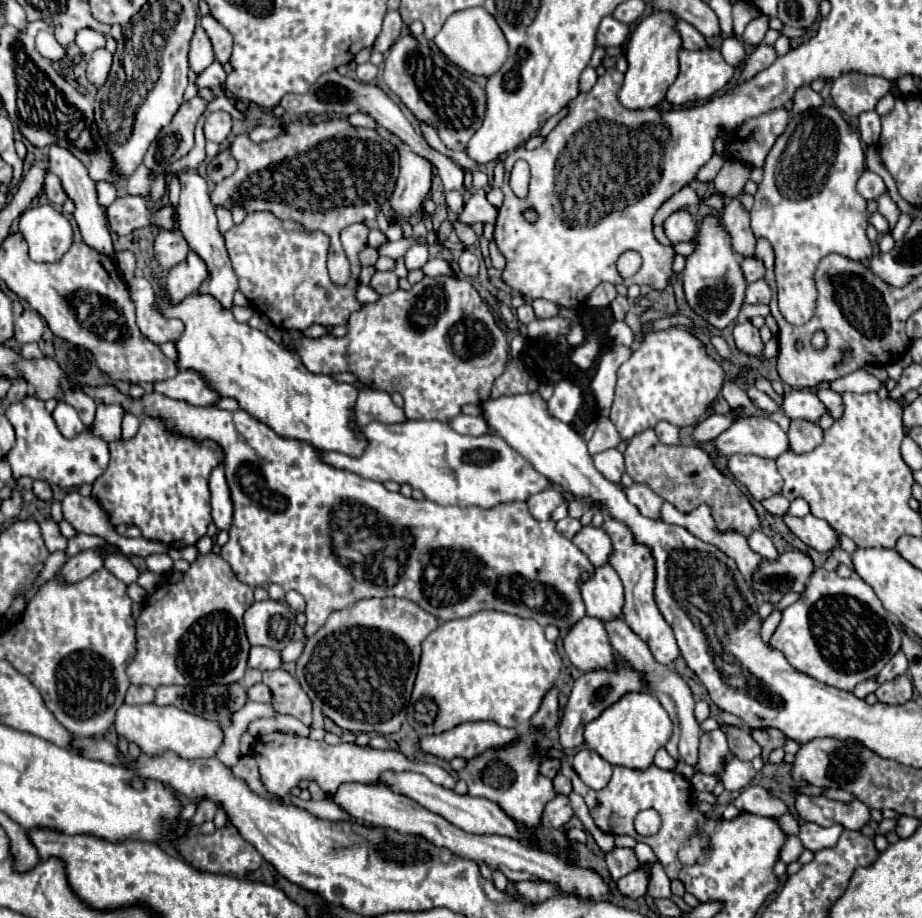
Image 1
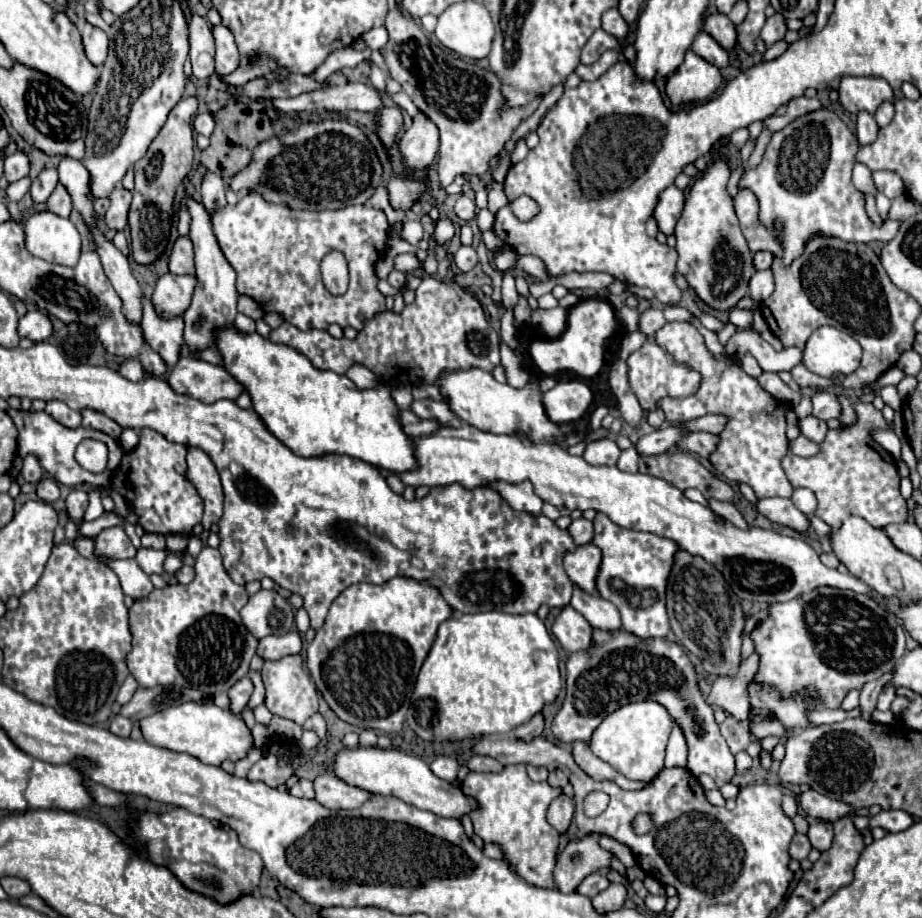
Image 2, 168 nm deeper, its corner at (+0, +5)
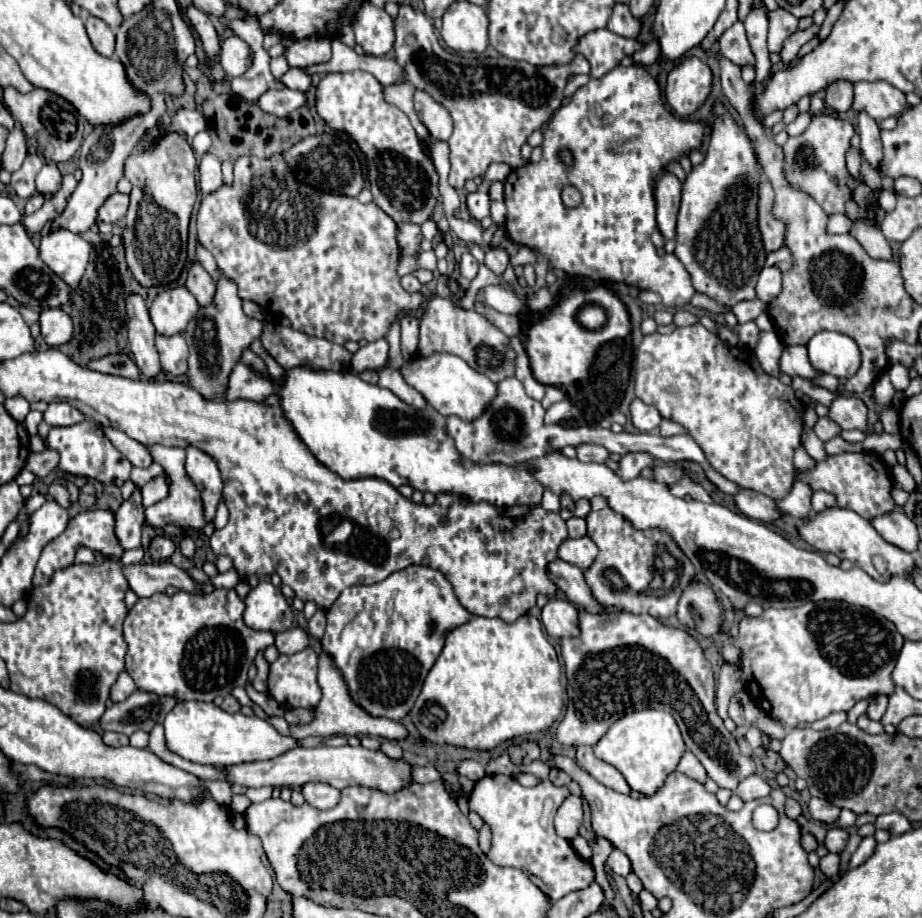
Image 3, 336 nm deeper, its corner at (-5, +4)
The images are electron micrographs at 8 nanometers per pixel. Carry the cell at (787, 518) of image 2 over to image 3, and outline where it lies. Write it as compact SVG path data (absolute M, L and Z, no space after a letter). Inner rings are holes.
M740 489L740 493L734 499L736 499L738 509L750 519L758 519L758 521L764 521L764 523L774 523L784 515L778 509L774 499L770 499L762 493L750 491L750 489Z

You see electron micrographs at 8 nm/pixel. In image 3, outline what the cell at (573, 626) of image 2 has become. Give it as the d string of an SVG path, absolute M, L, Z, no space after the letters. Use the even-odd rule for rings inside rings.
M550 599L548 605L542 609L542 625L552 639L578 637L580 621L576 605L566 599Z

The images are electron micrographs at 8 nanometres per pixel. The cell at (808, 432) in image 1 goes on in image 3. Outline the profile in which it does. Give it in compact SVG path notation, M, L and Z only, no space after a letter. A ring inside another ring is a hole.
M820 417L814 425L814 433L822 439L822 441L828 441L832 437L836 437L840 433L840 427L830 419L830 417Z

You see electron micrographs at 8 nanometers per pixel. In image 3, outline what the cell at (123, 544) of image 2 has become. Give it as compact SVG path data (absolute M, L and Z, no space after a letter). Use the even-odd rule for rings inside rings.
M140 491L124 501L116 513L116 539L124 551L140 547L140 531L144 525L144 507Z

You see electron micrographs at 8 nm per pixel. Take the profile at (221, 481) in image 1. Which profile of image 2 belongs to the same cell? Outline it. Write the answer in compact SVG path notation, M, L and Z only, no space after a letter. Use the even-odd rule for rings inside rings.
M187 448L187 480L195 484L195 490L203 500L201 526L207 532L223 514L223 488L211 458L199 448Z

